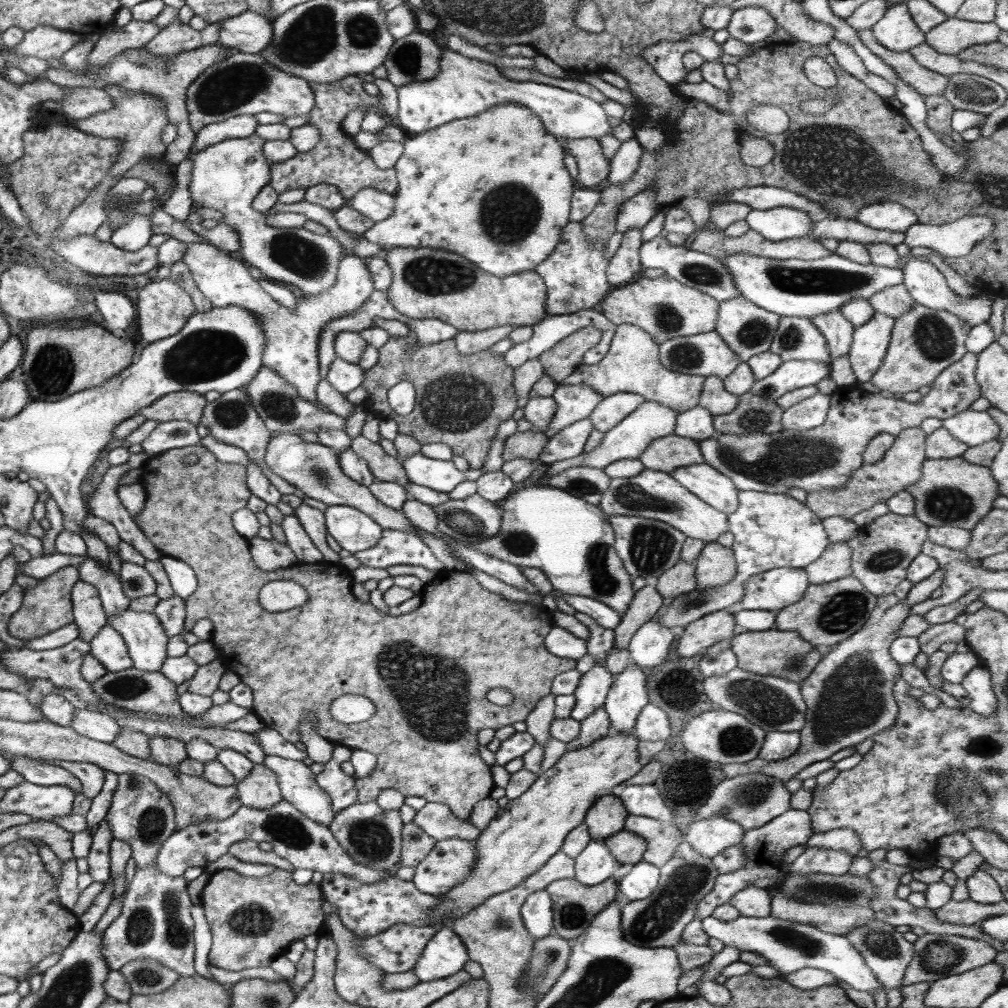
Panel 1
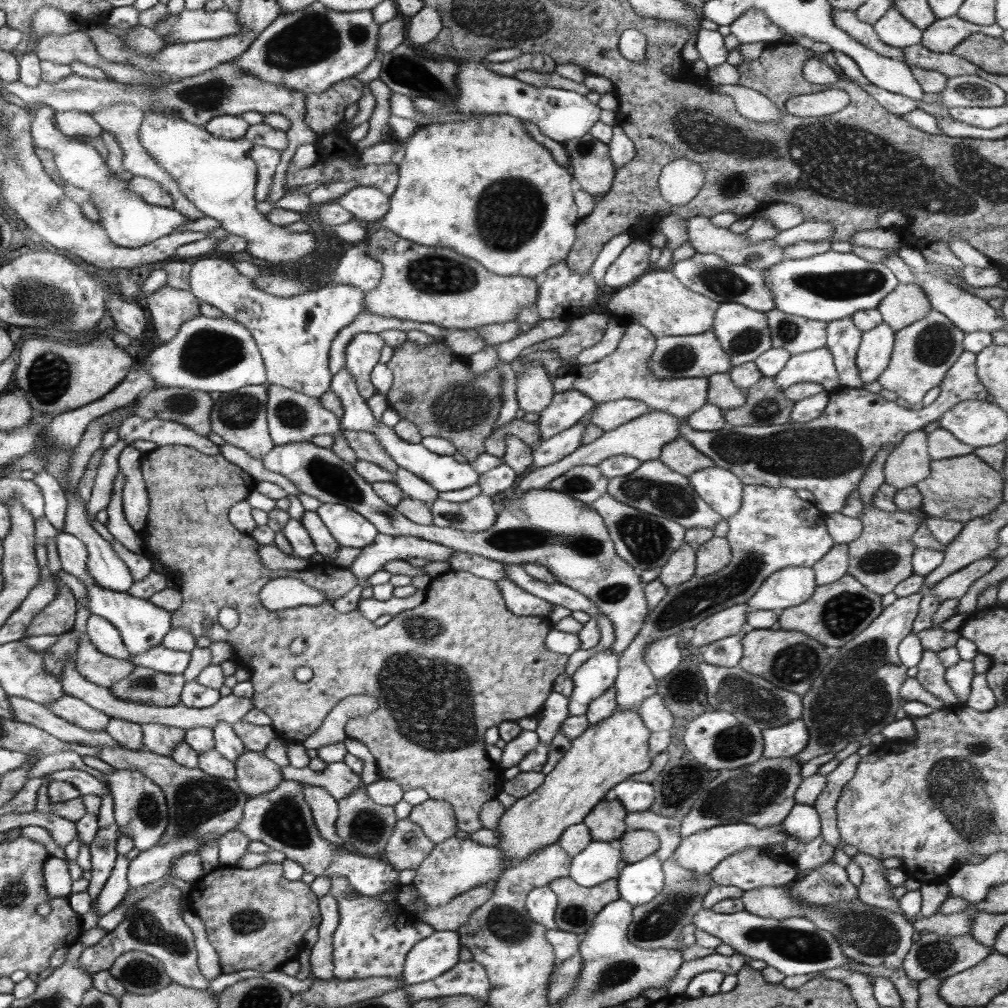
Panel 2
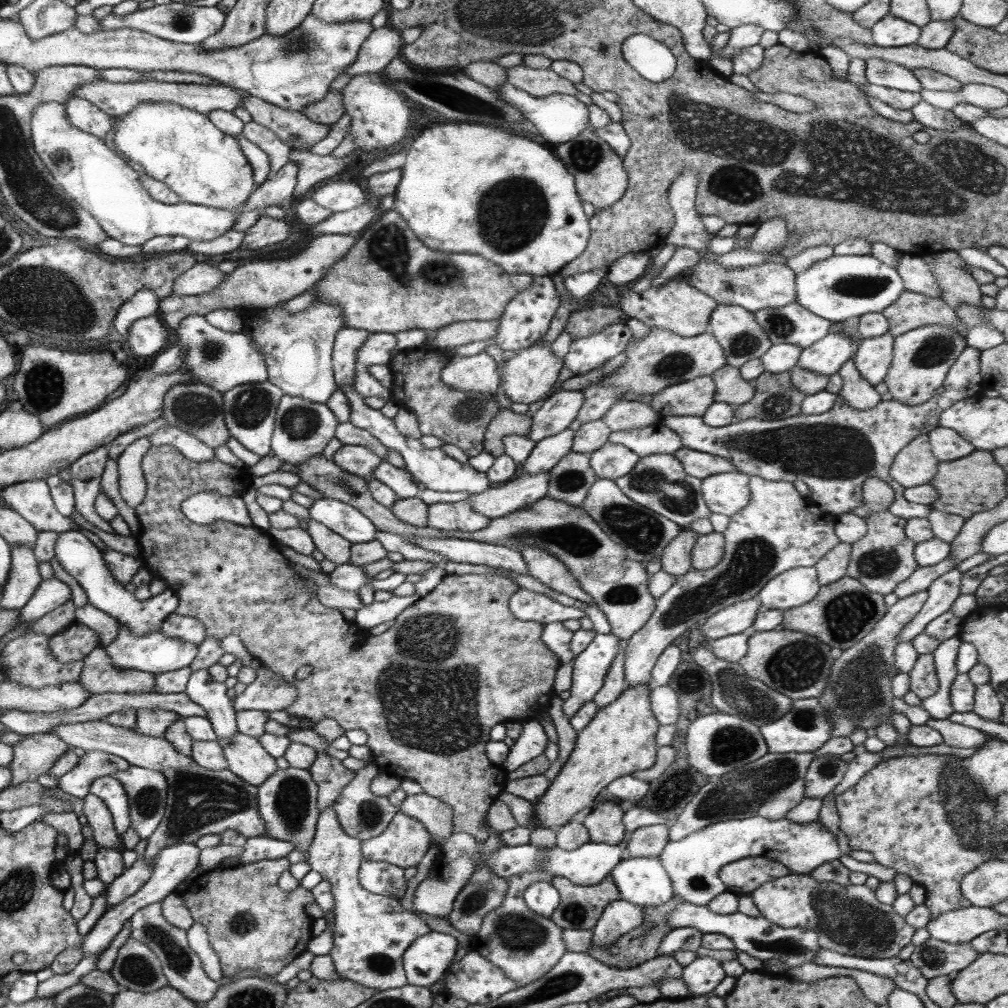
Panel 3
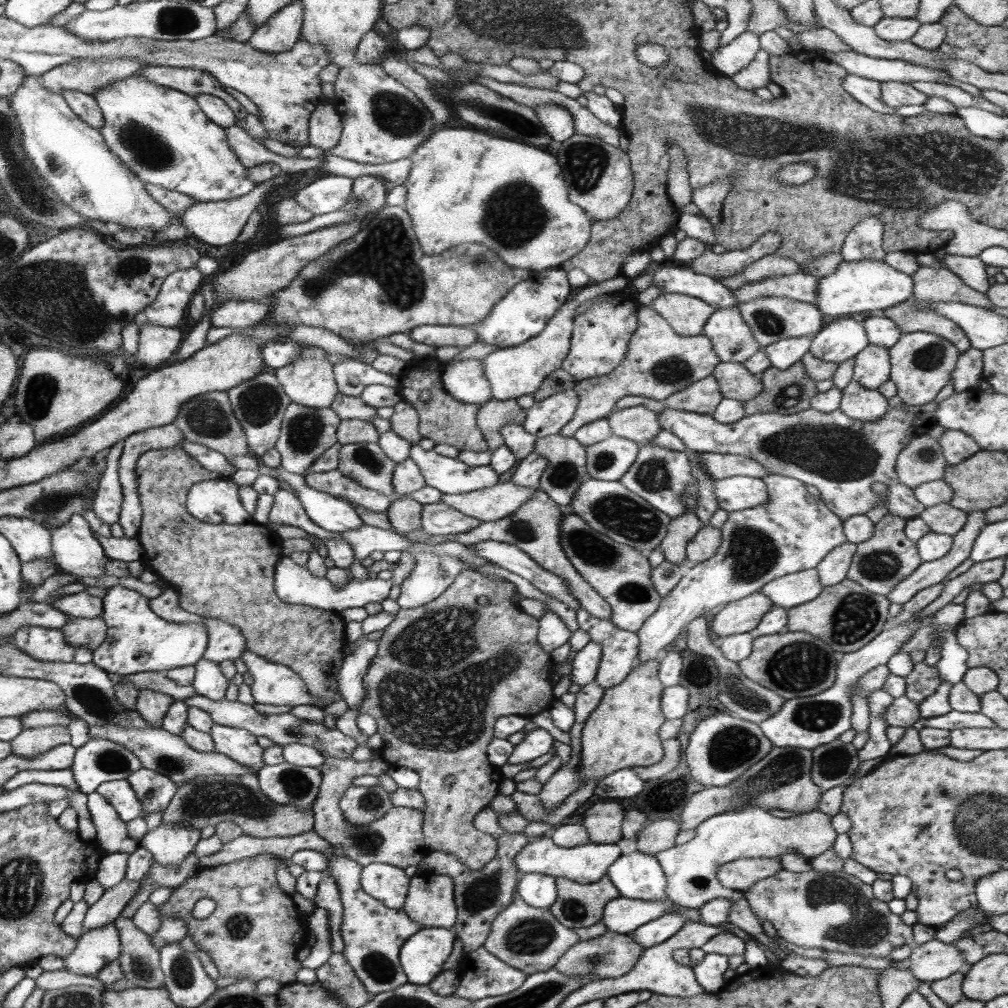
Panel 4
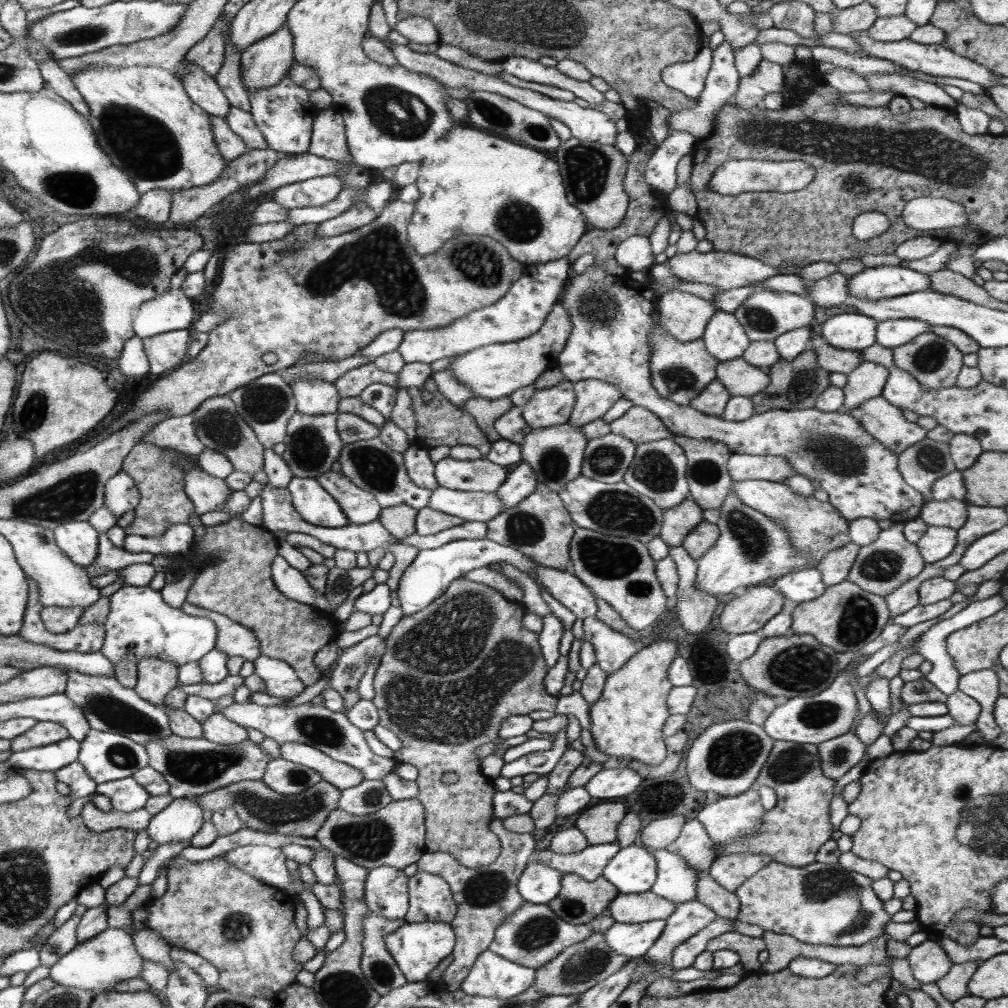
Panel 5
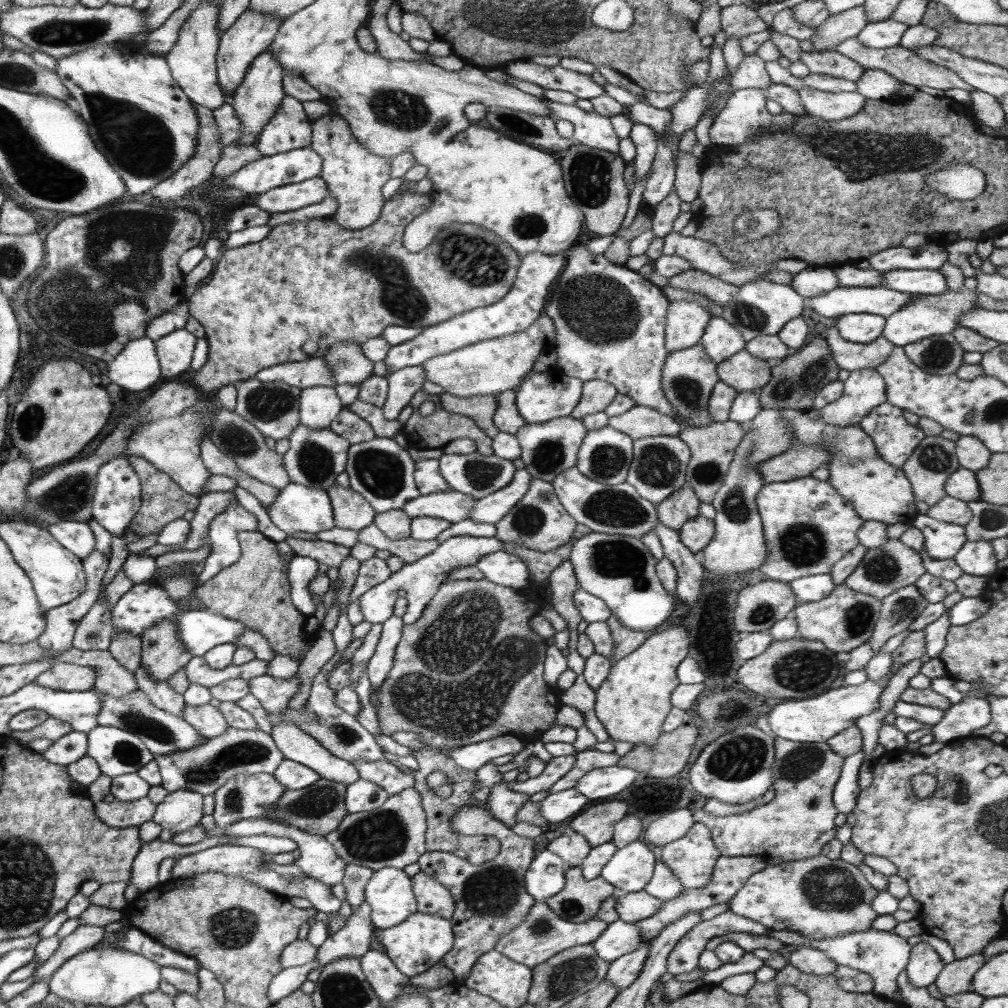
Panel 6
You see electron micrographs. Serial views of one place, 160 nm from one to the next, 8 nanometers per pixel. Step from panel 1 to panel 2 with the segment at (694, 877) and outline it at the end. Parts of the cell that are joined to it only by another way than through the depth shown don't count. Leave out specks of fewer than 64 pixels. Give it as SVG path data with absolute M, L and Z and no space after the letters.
M672 857L667 858L662 863L662 868L665 874L662 892L647 904L633 906L633 919L629 924L627 933L629 941L648 951L656 949L679 950L684 962L717 953L714 948L704 948L704 946L698 946L696 943L692 946L684 946L678 942L678 935L682 928L692 923L693 916L702 909L703 900L710 891L713 880L711 877L686 870Z

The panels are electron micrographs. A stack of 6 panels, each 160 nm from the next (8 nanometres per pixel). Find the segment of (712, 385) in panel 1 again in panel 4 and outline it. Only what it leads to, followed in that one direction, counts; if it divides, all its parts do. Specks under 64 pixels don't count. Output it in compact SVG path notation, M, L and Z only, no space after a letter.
M720 361L712 376L717 380L723 396L736 401L750 401L763 391L761 381L742 363Z

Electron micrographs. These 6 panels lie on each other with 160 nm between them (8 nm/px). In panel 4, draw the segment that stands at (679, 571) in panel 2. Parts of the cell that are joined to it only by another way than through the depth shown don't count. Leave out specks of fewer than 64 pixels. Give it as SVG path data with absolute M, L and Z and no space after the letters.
M684 512L678 518L672 518L666 536L659 544L665 560L676 566L686 563L686 546L702 528L695 512Z

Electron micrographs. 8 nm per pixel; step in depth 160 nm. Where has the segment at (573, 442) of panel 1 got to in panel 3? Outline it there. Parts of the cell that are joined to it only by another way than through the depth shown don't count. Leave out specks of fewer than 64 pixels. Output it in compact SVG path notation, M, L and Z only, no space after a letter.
M568 428L554 436L539 440L523 462L524 472L528 474L549 472L571 451L574 435L574 431Z

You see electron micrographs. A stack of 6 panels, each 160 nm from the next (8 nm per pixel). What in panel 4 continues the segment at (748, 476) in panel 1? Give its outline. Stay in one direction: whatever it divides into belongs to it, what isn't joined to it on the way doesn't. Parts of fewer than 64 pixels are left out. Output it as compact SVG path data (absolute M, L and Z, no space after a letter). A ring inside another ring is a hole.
M968 348L959 356L956 368L952 373L954 390L964 392L970 388L978 388L983 373L983 353L974 348ZM933 401L920 407L908 405L906 410L890 407L888 414L882 416L882 420L870 422L852 420L840 410L824 413L810 408L792 415L780 415L774 412L757 413L730 424L722 424L711 415L666 408L658 415L658 422L662 429L673 432L680 438L689 450L747 456L757 460L769 474L790 476L806 485L816 486L821 501L842 520L855 514L864 515L874 505L884 505L891 515L909 519L918 517L925 506L914 496L913 488L898 480L895 464L900 451L914 437L926 435L929 428L936 424L934 413L936 413L936 403ZM874 483L884 483L889 490L887 496L875 494L871 489Z

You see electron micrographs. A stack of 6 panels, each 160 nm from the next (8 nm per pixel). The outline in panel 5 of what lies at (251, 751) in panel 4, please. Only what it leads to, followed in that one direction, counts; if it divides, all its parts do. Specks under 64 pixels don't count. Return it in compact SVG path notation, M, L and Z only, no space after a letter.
M213 712L200 724L204 731L203 737L216 744L240 744L248 738L247 730L243 726L217 712Z

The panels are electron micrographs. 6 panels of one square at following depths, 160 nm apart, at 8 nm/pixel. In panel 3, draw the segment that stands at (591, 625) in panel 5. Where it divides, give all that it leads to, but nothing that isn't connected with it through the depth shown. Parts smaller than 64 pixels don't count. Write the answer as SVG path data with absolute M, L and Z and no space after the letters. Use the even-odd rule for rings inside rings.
M519 588L514 592L509 600L509 609L520 620L536 621L543 625L570 619L580 620L585 616L585 612L579 608L551 602L549 596L527 588ZM619 638L618 654L616 655L608 674L604 677L603 685L593 698L593 701L599 708L614 702L614 700L629 687L627 678L624 674L624 661L628 643L628 640Z

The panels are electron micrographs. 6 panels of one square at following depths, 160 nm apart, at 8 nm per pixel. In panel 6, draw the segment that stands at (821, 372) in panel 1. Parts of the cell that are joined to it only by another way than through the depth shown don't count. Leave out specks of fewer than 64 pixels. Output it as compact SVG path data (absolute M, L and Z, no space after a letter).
M870 313L846 314L837 321L835 327L844 340L866 344L882 335L885 320L882 316Z

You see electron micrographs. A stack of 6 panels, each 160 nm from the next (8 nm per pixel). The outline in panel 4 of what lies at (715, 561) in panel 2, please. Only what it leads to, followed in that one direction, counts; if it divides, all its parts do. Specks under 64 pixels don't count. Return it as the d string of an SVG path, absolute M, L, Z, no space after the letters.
M710 524L703 526L686 546L686 563L693 566L714 557L722 539L719 528Z

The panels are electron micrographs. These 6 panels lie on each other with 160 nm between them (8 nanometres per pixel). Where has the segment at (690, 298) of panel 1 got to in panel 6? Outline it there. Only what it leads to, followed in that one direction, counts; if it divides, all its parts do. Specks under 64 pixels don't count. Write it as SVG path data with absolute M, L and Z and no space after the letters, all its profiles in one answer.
M670 300L666 320L665 348L670 352L700 346L706 325L712 316L697 302Z

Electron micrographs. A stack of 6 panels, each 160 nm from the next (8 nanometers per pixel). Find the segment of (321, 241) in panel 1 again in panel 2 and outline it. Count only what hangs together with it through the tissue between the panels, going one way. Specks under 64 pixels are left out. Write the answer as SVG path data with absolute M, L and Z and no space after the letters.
M151 110L146 111L143 114L143 121L141 122L139 133L138 133L141 145L150 153L150 156L156 160L156 162L164 169L172 178L178 183L182 194L193 202L196 205L196 208L199 208L203 213L204 217L210 217L214 220L220 221L220 226L225 228L228 232L232 234L236 234L236 236L242 236L244 240L247 242L247 247L245 249L248 254L251 254L254 258L260 258L260 260L266 260L266 262L270 262L270 264L296 264L300 258L304 258L304 256L308 256L308 254L312 254L316 248L318 248L318 241L314 238L311 232L291 232L288 229L283 229L283 227L278 226L270 221L269 217L265 215L261 215L256 208L257 200L255 199L255 186L257 183L257 166L252 157L250 156L251 148L253 144L246 140L244 137L240 137L234 140L224 139L220 136L212 136L206 129L205 124L202 126L198 126L197 124L192 124L187 120L184 120L178 115L169 116L169 114L162 114L161 112L152 112Z

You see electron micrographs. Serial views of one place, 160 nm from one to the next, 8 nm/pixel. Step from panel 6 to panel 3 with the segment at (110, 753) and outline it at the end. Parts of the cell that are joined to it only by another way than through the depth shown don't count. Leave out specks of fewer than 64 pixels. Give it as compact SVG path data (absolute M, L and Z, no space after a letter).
M101 751L85 752L78 765L58 780L57 788L72 797L84 798L90 793L90 786L96 778L112 776L114 771L127 770L130 764L116 754Z

